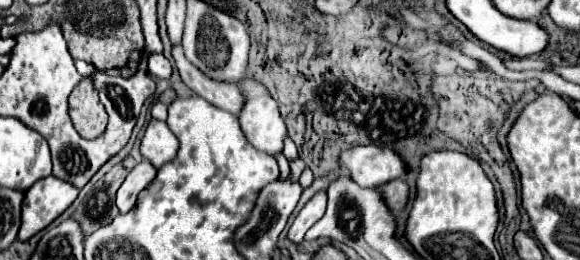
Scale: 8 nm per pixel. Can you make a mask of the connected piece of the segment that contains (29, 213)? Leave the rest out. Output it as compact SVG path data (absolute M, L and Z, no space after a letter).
M56 176L38 180L22 202L22 226L18 240L28 240L52 224L78 196L78 188Z

